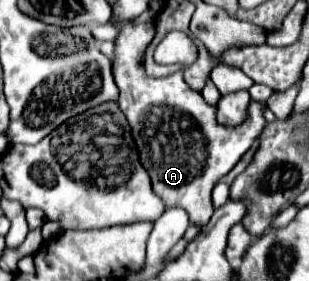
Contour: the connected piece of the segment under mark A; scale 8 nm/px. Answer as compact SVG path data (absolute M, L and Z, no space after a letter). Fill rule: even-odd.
M130 20L130 22L120 24L118 28L120 28L120 36L116 38L116 56L114 56L114 78L116 78L116 86L120 88L118 104L132 126L132 136L136 140L138 152L140 152L140 162L152 178L154 192L166 202L166 206L168 208L172 208L172 206L184 208L188 212L192 224L204 226L210 220L210 216L214 214L214 206L212 206L212 198L210 198L212 188L216 186L216 182L222 176L226 176L234 168L234 164L244 156L244 152L262 134L262 130L266 126L266 118L264 118L266 104L252 100L250 110L248 110L250 112L248 120L242 126L236 126L236 128L220 126L216 122L216 108L208 106L206 100L202 98L202 94L194 92L184 82L180 72L166 76L166 78L148 78L146 76L140 58L154 36L152 22L132 24L132 20Z

